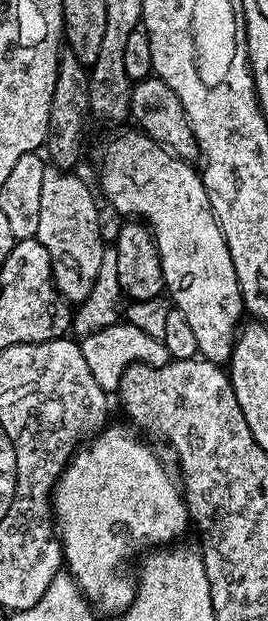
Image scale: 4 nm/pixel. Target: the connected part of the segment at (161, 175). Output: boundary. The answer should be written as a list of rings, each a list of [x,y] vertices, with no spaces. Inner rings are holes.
[[[136,128],[131,129],[114,135],[105,144],[104,155],[100,158],[99,193],[102,198],[104,193],[105,200],[118,213],[143,219],[152,231],[152,239],[158,248],[167,297],[175,310],[186,316],[186,321],[198,339],[199,357],[217,364],[227,363],[232,357],[236,335],[246,311],[242,292],[238,288],[238,276],[234,276],[234,260],[230,260],[230,248],[226,248],[222,228],[210,208],[204,181],[201,180],[197,167],[192,167],[191,161],[177,158],[171,150],[159,146],[150,135]]]

